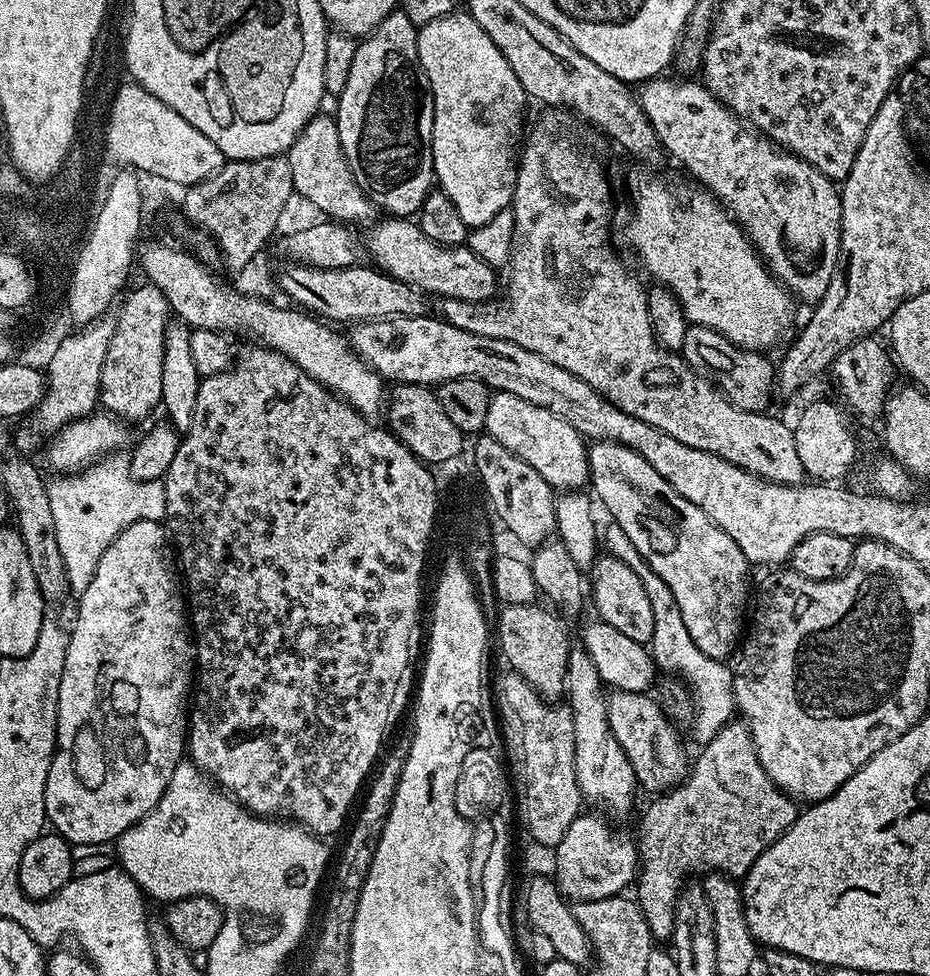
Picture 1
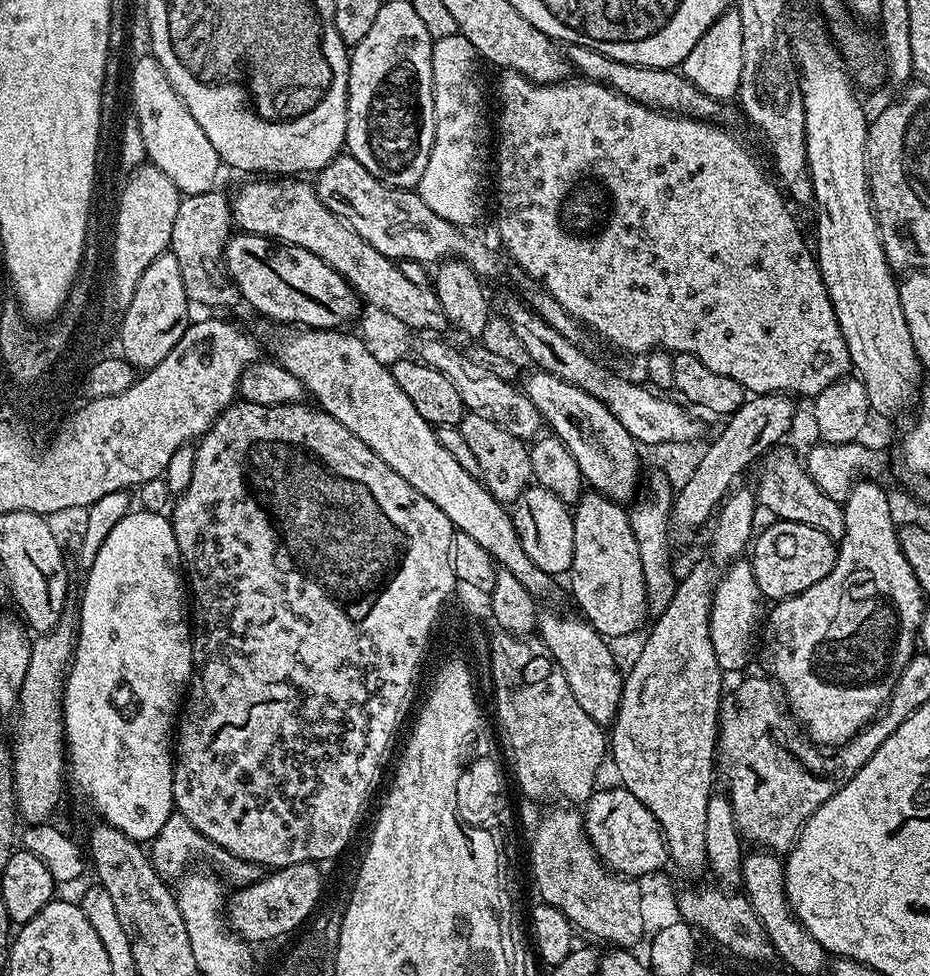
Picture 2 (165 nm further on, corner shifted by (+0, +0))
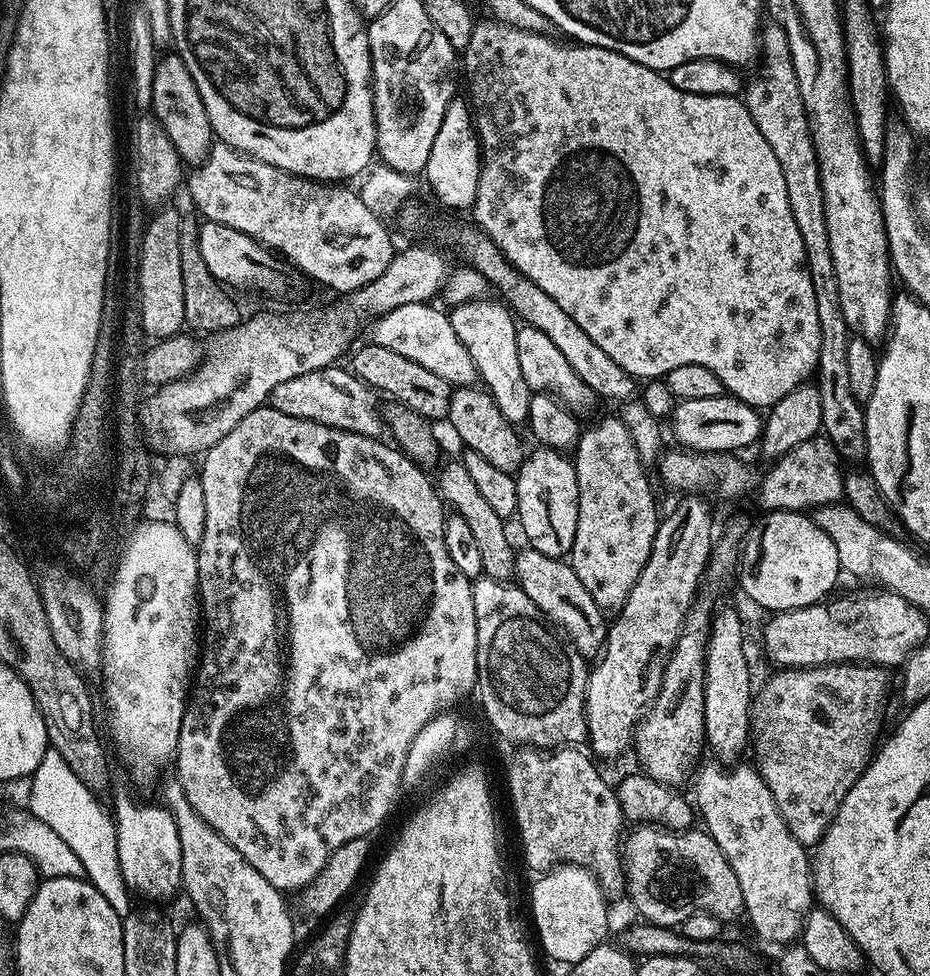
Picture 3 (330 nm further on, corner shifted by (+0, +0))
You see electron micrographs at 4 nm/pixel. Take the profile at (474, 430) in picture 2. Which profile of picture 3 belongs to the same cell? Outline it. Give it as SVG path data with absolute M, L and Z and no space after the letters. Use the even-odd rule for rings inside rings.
M460 386L452 393L447 423L452 424L456 436L464 448L474 450L486 458L486 462L503 472L517 473L525 462L526 451L517 429L498 410L492 393L480 386Z

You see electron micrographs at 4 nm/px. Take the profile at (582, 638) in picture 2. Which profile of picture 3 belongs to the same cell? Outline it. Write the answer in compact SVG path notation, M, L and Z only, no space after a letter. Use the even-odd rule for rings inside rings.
M524 546L516 554L515 579L526 598L530 598L536 607L537 613L549 625L557 624L572 639L572 644L576 647L573 649L580 656L596 658L601 655L606 639L606 616L594 598L590 598L582 582L578 582L578 574L574 574L571 563L554 556L538 554L538 550Z

